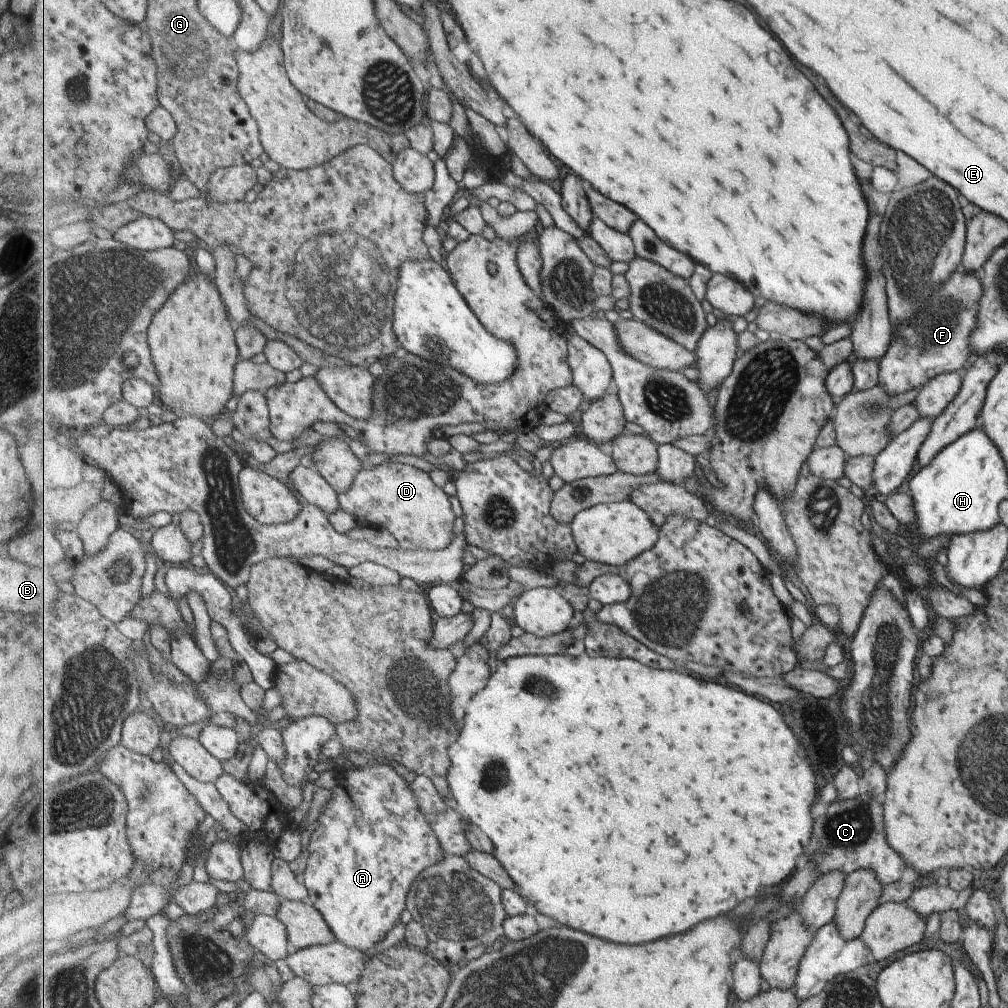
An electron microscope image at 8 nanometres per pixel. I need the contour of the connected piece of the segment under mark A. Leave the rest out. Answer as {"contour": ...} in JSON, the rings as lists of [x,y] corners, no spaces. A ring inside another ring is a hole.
{"contour":[[[372,760],[369,766],[357,767],[355,765],[349,768],[349,770],[341,770],[338,768],[336,771],[337,785],[330,790],[331,798],[329,798],[325,806],[322,806],[320,816],[307,836],[309,842],[307,846],[309,856],[307,858],[305,871],[303,872],[304,884],[308,890],[309,901],[324,915],[325,920],[327,920],[329,924],[329,928],[331,928],[333,934],[337,936],[337,941],[343,942],[343,944],[349,946],[349,948],[357,948],[359,950],[372,952],[375,944],[381,942],[381,940],[387,936],[387,932],[393,930],[395,925],[399,923],[401,912],[407,908],[409,892],[413,890],[413,884],[417,882],[417,878],[421,876],[424,870],[439,864],[439,862],[443,862],[443,859],[447,856],[445,855],[445,850],[441,848],[441,842],[437,840],[437,834],[435,834],[433,826],[425,820],[423,812],[419,809],[415,794],[413,794],[413,790],[409,788],[411,782],[407,783],[402,775],[397,774],[397,772],[393,770],[390,764],[382,763],[379,760]]]}

